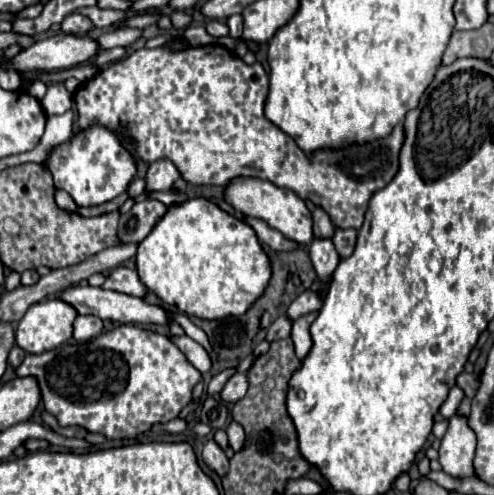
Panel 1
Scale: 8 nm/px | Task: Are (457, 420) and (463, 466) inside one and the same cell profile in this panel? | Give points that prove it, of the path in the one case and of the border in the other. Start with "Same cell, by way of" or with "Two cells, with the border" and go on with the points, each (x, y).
Same cell, by way of (459, 440), (469, 449)

